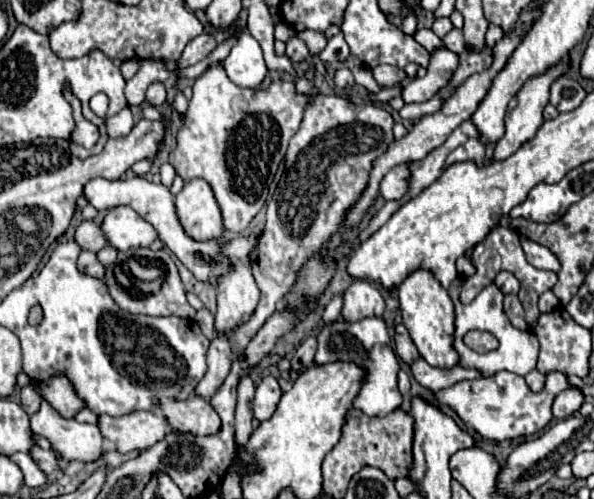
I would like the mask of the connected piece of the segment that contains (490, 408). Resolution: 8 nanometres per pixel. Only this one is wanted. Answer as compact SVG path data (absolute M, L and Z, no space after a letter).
M497 372L493 376L485 376L479 380L463 380L451 388L439 390L437 398L443 404L451 406L459 414L459 418L477 434L487 440L501 442L541 432L553 418L553 398L567 388L571 386L567 382L567 376L561 376L561 372L551 372L551 384L545 384L539 392L533 392L523 376L517 376L513 372Z

